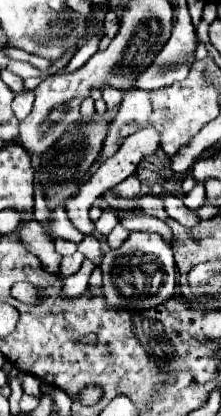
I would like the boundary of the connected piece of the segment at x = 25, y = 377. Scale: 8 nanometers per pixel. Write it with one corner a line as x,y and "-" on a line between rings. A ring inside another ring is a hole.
21,374
21,382
23,382
25,394
31,394
35,398
41,398
41,390
39,390
41,380
37,376
33,376
33,374

